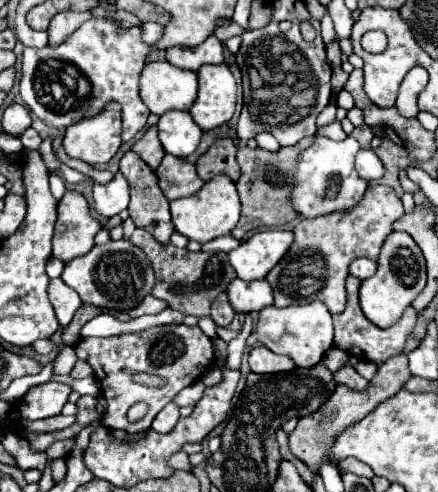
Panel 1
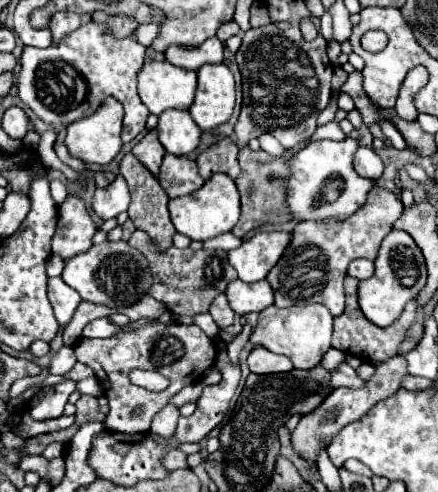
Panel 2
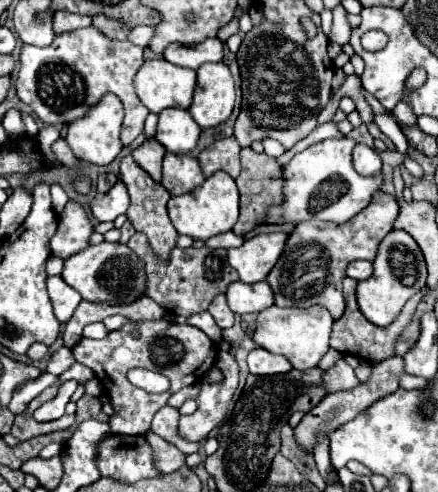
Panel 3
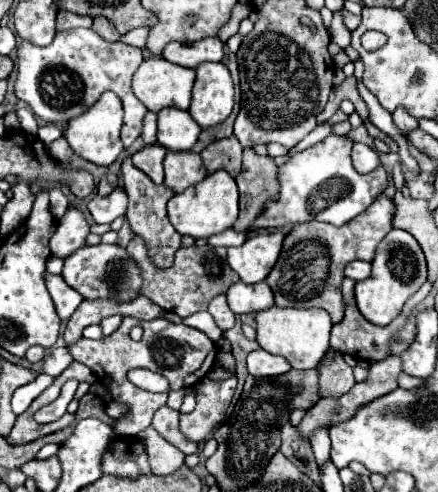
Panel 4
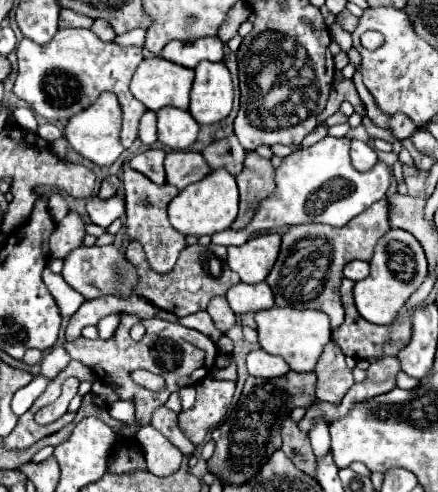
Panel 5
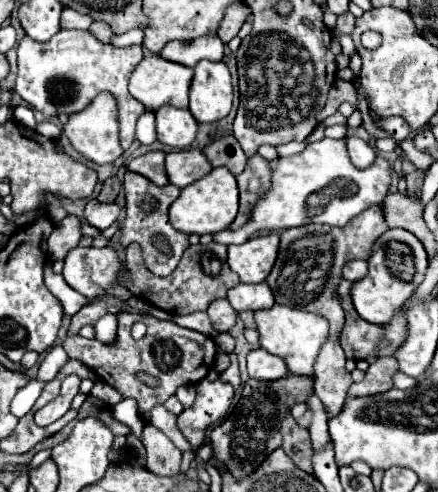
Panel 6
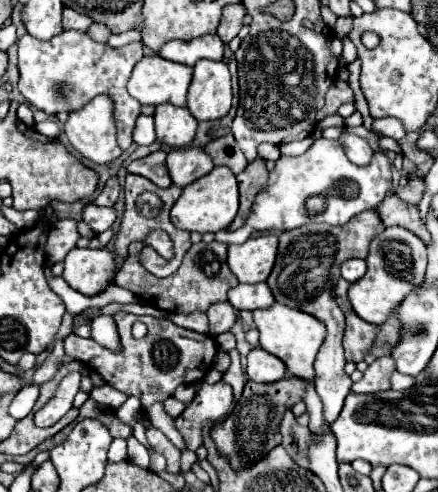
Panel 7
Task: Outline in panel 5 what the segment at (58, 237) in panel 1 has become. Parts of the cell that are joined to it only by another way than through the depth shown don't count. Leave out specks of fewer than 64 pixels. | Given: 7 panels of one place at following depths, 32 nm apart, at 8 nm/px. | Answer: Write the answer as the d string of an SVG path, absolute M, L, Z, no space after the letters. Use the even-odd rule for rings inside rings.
M70 210L58 224L50 236L50 256L52 258L66 258L72 250L80 248L86 236L86 222L84 218Z

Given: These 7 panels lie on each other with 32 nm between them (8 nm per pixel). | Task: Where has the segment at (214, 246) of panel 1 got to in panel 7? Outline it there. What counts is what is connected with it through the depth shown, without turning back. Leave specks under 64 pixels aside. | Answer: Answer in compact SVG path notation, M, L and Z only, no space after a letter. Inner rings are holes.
M320 138L302 156L294 156L294 158L280 156L276 162L276 168L270 172L268 186L256 196L246 224L242 228L238 228L236 232L228 232L228 230L216 232L216 240L224 242L224 244L242 244L254 232L284 232L284 230L300 228L300 226L310 224L310 222L326 222L332 226L344 226L356 214L370 210L370 208L376 208L390 192L390 186L392 186L392 164L381 151L374 153L368 165L354 166L348 160L344 148L340 148L338 140Z

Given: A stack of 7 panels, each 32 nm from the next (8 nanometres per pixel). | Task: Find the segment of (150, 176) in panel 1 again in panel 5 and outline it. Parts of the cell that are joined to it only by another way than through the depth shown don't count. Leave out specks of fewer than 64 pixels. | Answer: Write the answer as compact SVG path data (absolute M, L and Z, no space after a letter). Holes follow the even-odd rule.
M126 160L124 166L124 190L126 190L126 226L128 226L128 234L132 236L132 240L142 242L144 250L146 250L146 258L150 262L150 266L156 272L168 272L174 268L178 252L186 246L184 236L172 228L172 224L168 222L168 214L166 214L166 206L168 202L178 194L178 190L174 186L162 184L156 186L150 178L142 176L140 172L136 172L130 162Z

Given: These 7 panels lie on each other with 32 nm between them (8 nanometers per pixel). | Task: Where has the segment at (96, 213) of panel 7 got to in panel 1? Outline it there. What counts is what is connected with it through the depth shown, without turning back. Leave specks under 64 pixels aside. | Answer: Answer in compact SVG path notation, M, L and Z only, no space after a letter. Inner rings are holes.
M116 172L114 178L106 184L94 182L92 188L94 188L94 208L98 210L98 214L110 218L120 214L128 206L130 188L128 188L128 180L124 180L120 172Z

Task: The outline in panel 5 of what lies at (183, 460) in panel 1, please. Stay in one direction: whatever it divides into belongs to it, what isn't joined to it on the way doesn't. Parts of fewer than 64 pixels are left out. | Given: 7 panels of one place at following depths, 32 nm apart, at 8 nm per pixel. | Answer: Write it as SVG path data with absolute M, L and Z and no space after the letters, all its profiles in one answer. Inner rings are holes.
M144 426L140 428L140 434L136 434L136 438L146 452L148 470L152 474L170 476L180 468L184 454L174 444L170 444L156 428Z

